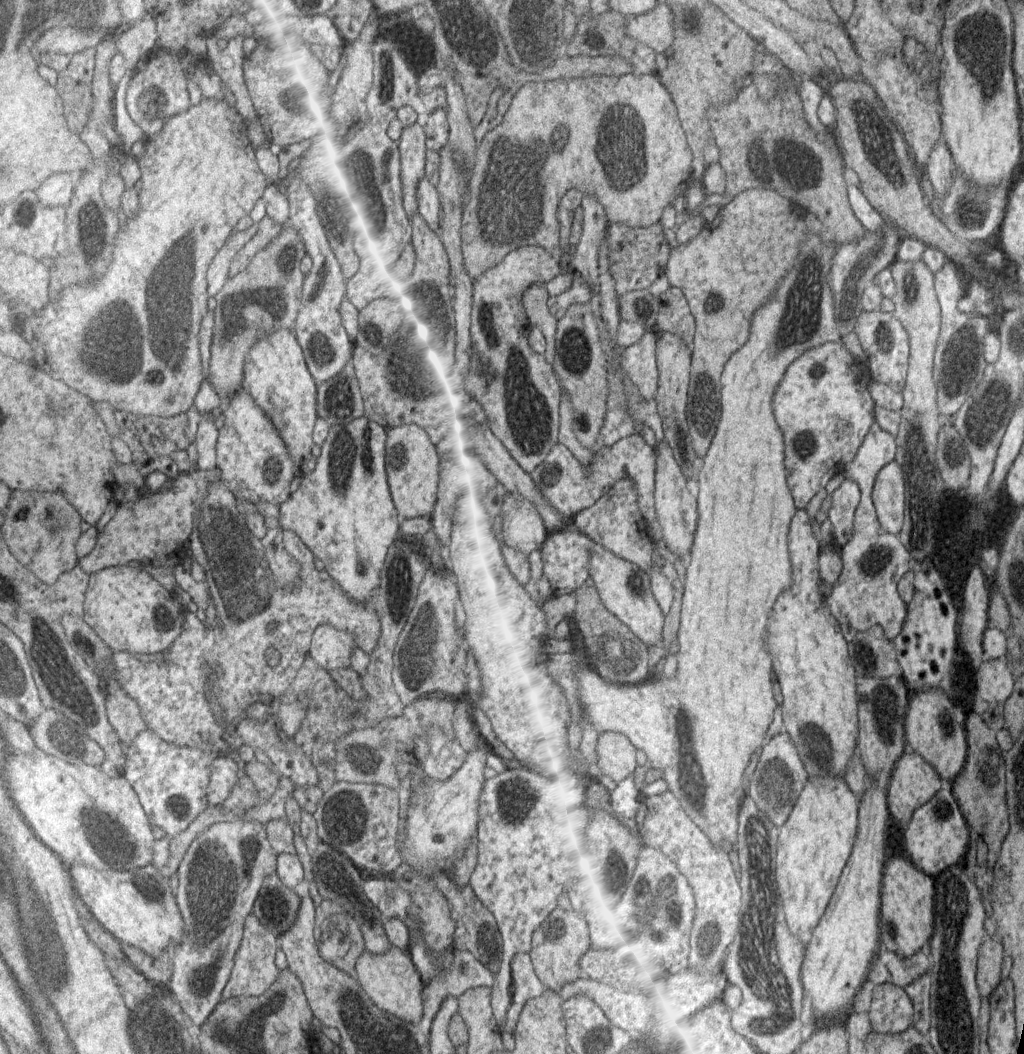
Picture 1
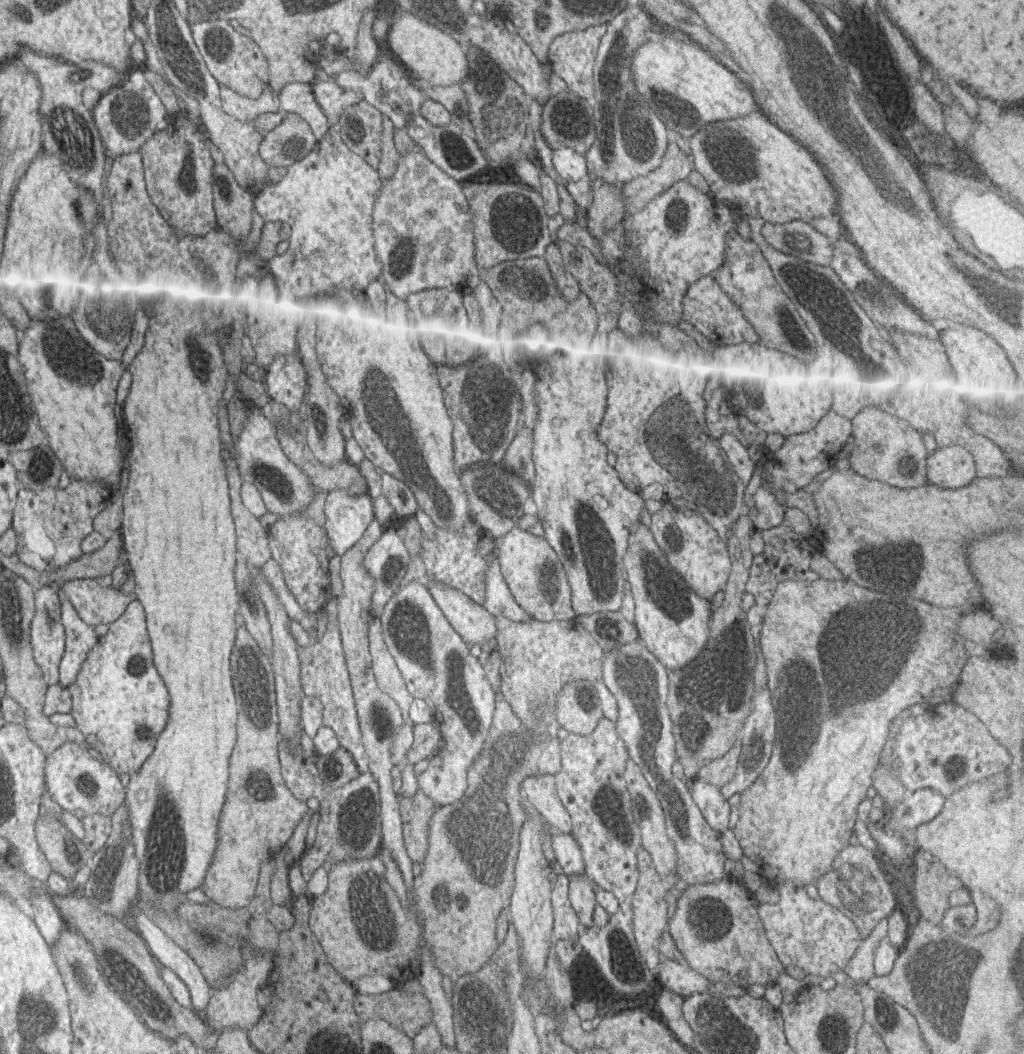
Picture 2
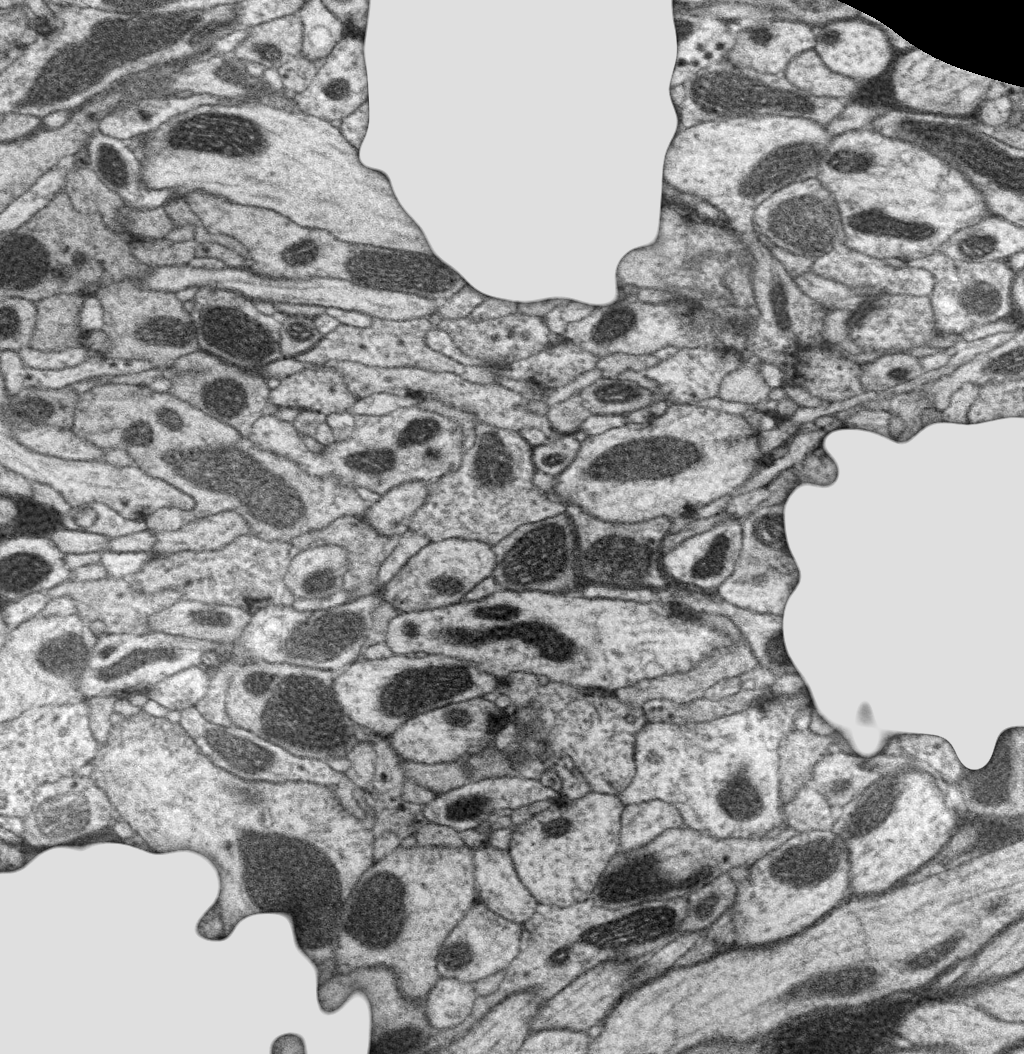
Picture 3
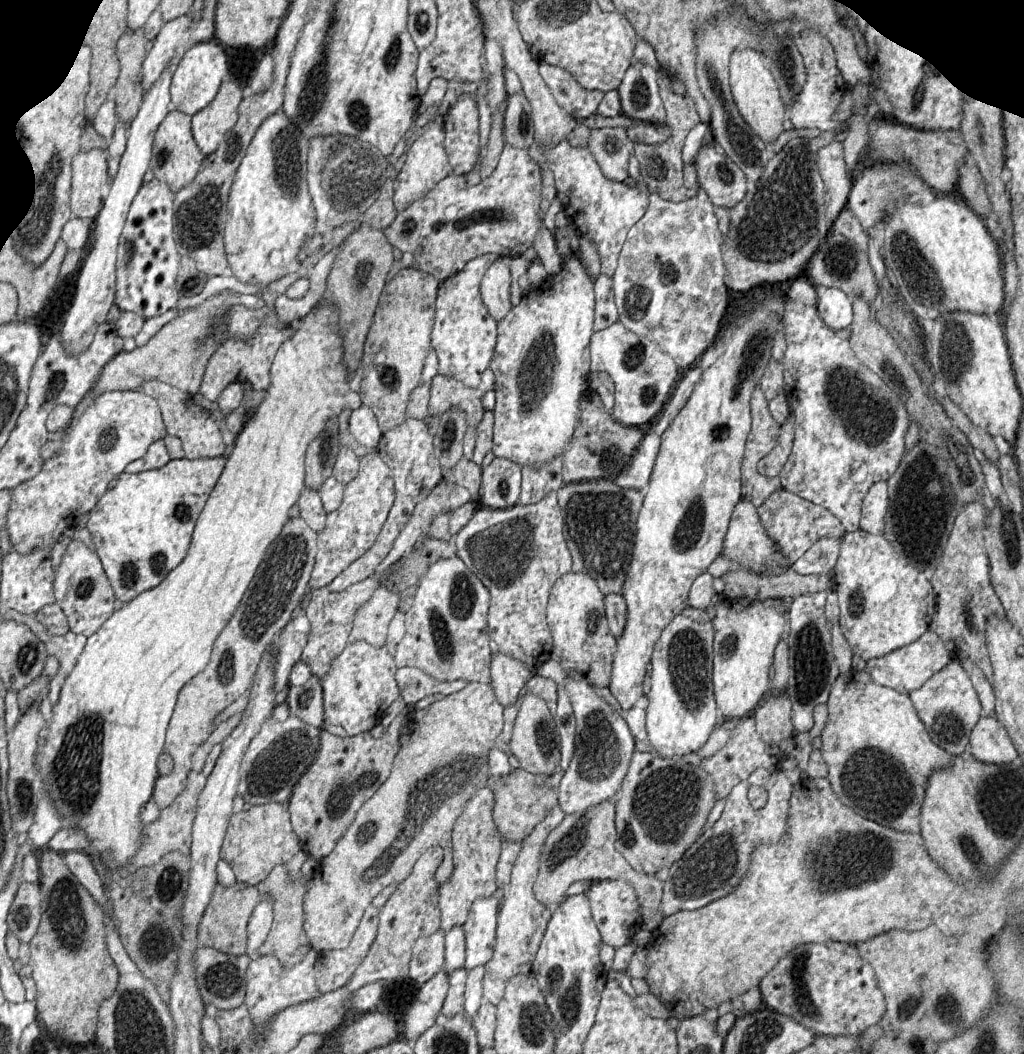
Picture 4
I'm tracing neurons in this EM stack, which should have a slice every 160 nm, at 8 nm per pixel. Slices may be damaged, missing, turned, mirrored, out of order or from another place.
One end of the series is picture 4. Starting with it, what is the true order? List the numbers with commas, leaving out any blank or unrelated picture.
4, 3, 2, 1

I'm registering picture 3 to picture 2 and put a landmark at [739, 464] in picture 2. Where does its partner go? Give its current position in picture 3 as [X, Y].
[500, 798]

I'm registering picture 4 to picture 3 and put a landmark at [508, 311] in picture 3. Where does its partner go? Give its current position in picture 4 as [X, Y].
[349, 493]

